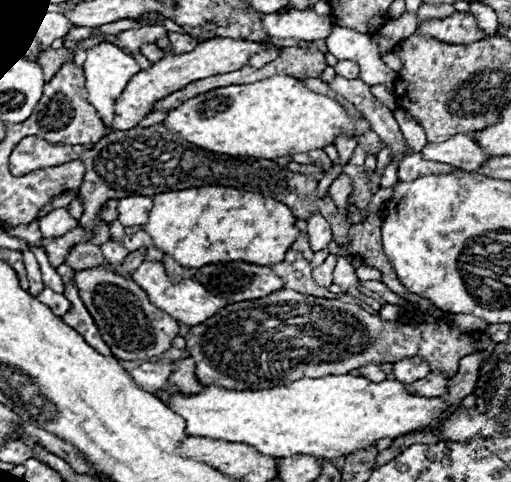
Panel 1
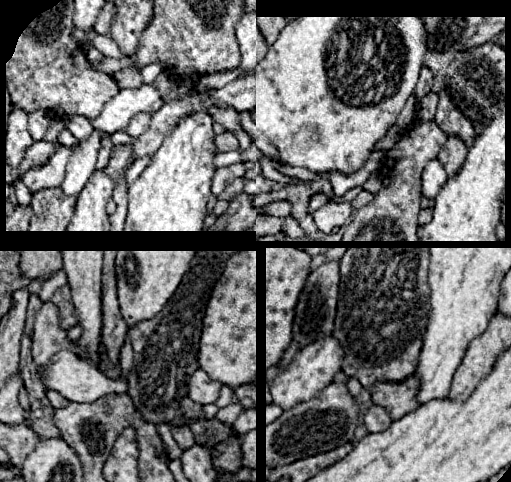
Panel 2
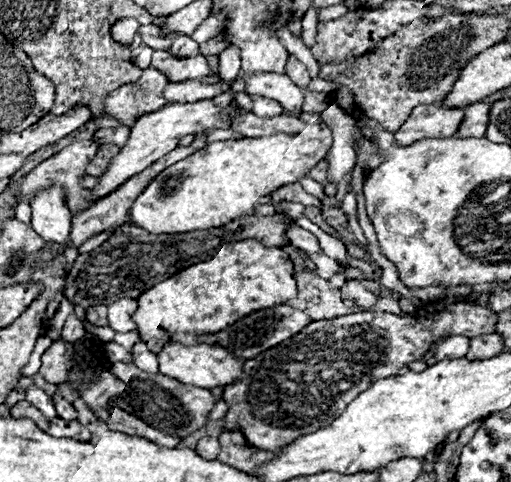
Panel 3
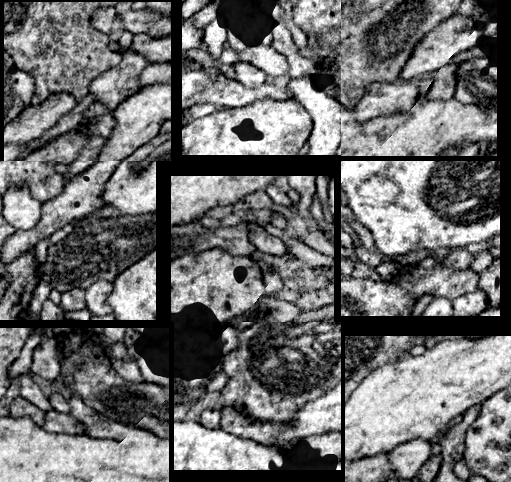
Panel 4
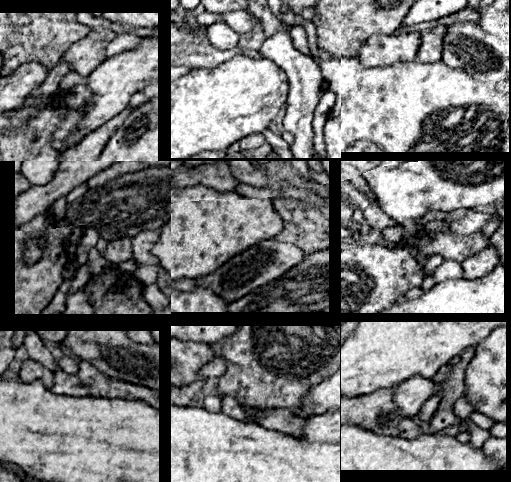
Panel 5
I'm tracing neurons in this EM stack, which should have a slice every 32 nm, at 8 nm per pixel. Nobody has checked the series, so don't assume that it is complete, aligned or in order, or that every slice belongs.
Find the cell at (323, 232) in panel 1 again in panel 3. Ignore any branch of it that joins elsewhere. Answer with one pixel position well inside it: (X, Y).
(305, 241)

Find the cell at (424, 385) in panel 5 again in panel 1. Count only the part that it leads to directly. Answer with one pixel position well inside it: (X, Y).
(297, 472)

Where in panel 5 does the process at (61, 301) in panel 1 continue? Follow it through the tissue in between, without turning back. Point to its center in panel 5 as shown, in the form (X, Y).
(64, 385)

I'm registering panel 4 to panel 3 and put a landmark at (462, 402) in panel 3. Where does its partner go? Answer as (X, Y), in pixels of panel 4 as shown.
(463, 383)

